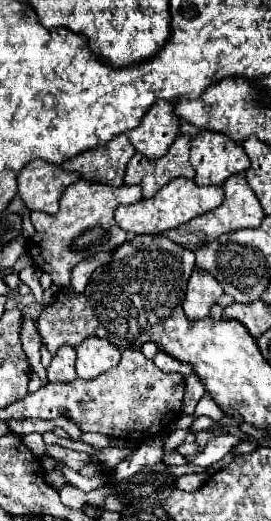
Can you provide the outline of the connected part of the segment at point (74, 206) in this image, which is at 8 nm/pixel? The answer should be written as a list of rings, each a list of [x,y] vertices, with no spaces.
[[[78,180],[76,184],[66,188],[60,200],[60,210],[54,216],[32,212],[36,234],[28,240],[28,254],[32,254],[34,264],[42,268],[42,272],[50,274],[54,286],[66,288],[66,284],[70,284],[70,272],[78,262],[98,252],[112,252],[128,240],[128,234],[114,220],[114,210],[122,204],[132,204],[138,200],[142,200],[140,186],[124,184],[120,188],[114,188]]]

